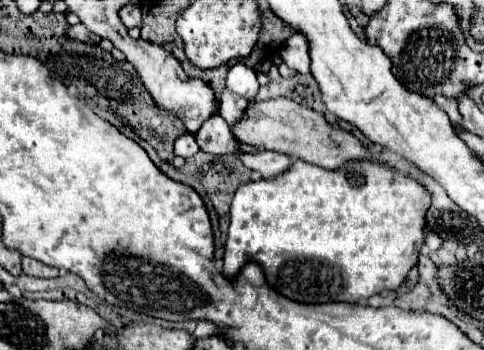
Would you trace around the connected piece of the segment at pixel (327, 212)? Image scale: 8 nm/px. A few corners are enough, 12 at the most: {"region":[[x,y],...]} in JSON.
{"region":[[372,160],[242,184],[224,274],[296,302],[398,290],[428,190]]}

